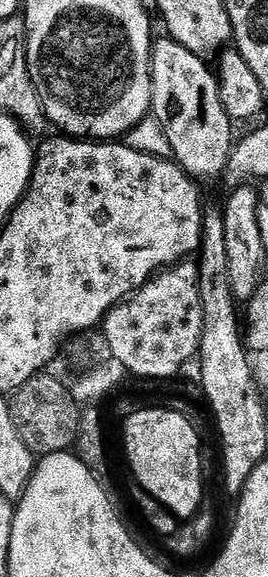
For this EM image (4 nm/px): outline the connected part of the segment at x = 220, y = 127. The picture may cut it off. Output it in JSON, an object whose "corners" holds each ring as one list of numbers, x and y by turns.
{"corners":[[162,36,159,42,157,39,153,43,150,56,152,117,163,126,173,161,195,180,221,179,232,149,232,119,224,112,215,71,206,66,209,65,203,59,169,36]]}

